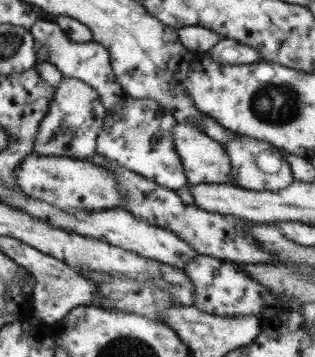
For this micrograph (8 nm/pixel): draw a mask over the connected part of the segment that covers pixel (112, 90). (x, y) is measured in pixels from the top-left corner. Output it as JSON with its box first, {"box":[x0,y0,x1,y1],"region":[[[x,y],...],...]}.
{"box":[28,20,124,110],"region":[[[36,20],[28,32],[31,34],[34,47],[42,45],[46,49],[46,61],[54,65],[63,78],[75,78],[89,85],[97,93],[105,110],[113,107],[121,97],[124,97],[110,68],[108,51],[105,47],[93,41],[85,43],[69,41],[54,22]]]}

